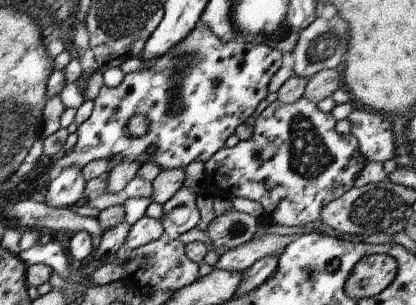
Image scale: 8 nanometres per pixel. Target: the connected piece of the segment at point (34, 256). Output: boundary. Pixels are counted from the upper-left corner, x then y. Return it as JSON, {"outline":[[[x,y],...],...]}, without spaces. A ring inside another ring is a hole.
{"outline":[[[54,238],[46,245],[38,243],[30,249],[20,252],[18,256],[29,265],[43,263],[49,265],[60,276],[67,277],[69,254]]]}

